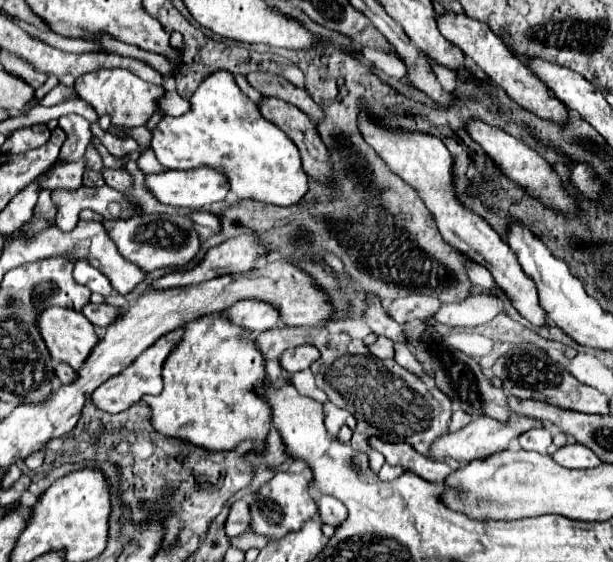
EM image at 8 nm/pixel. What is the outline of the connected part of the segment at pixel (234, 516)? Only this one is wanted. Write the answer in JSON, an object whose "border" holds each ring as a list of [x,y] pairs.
{"border":[[[237,501],[231,507],[225,531],[229,537],[239,537],[239,535],[251,531],[251,515],[249,515],[249,505],[245,501]]]}

